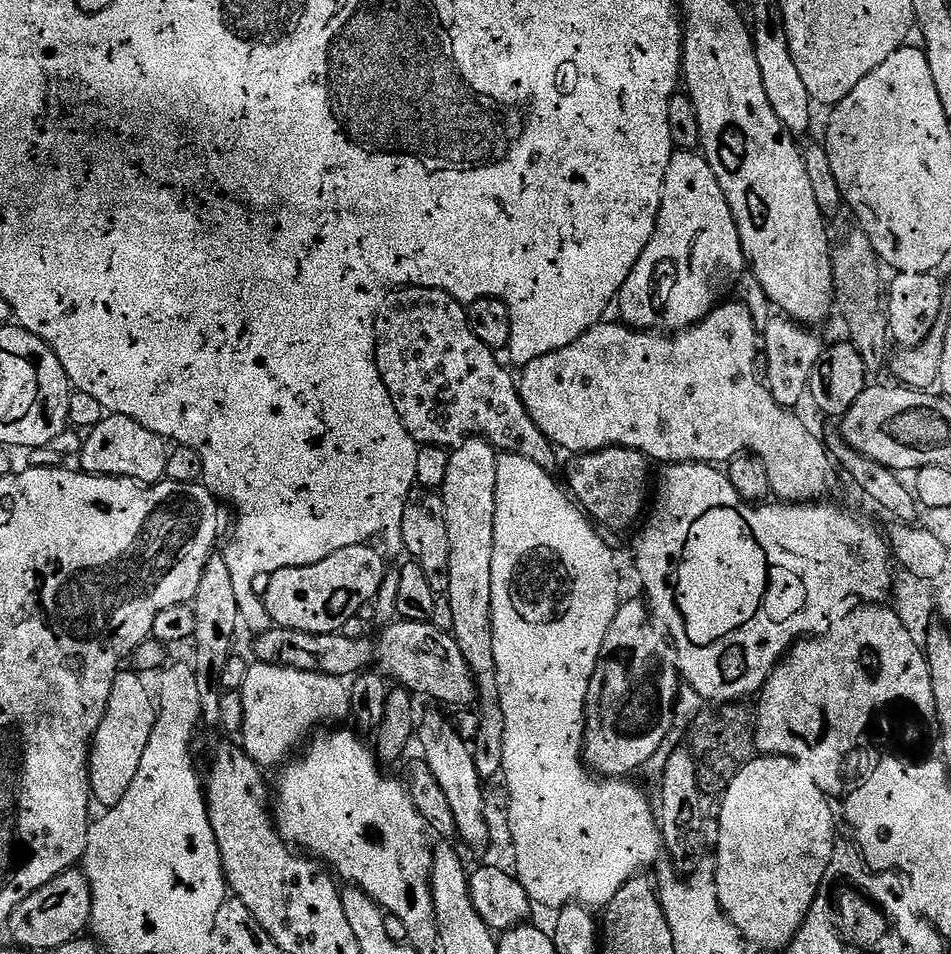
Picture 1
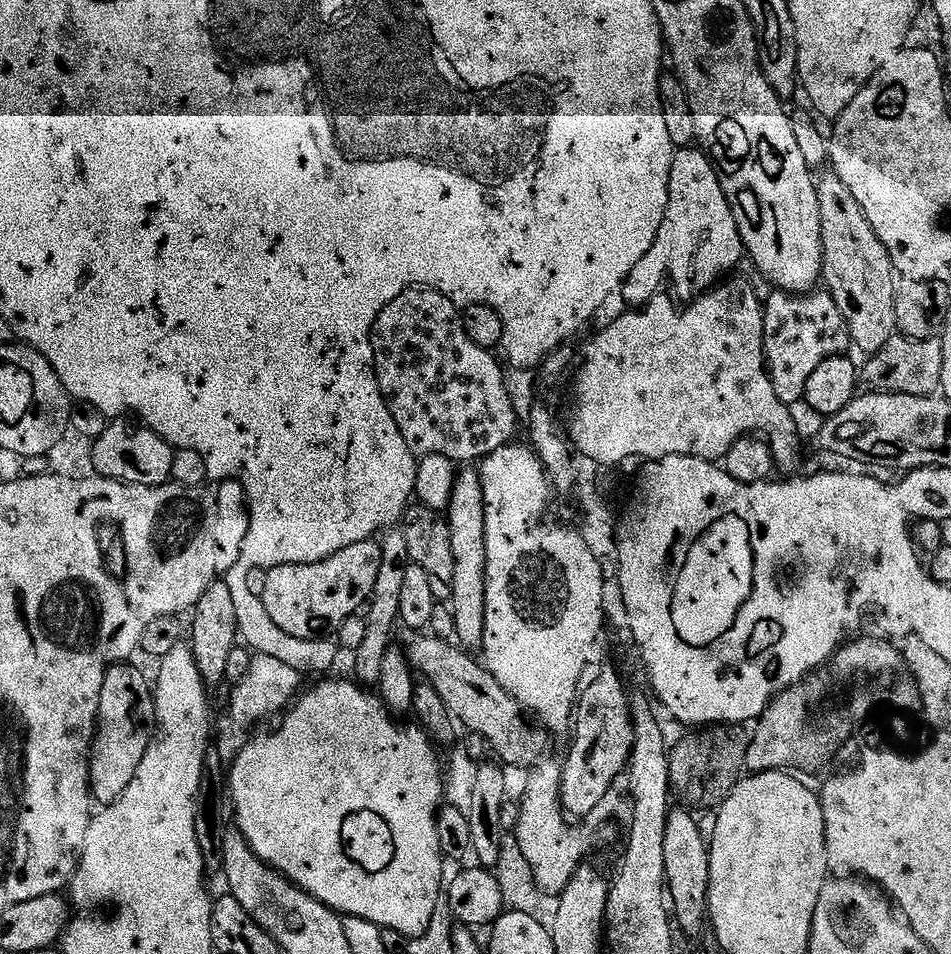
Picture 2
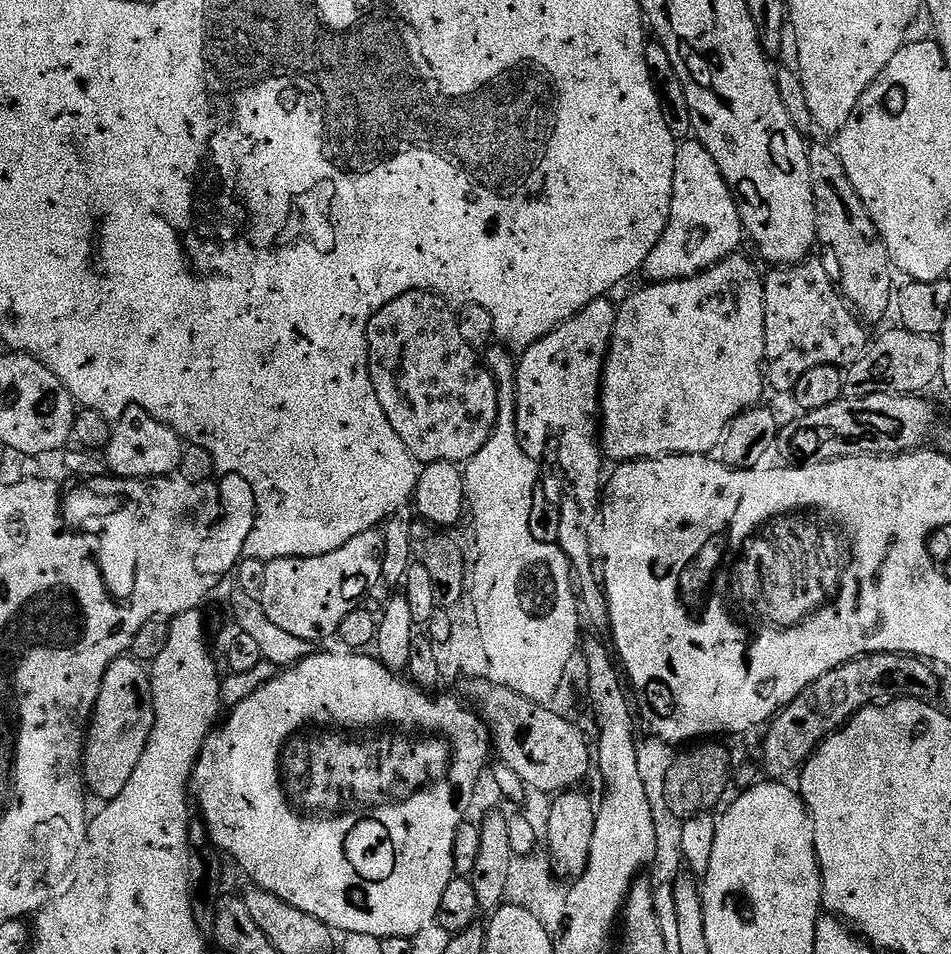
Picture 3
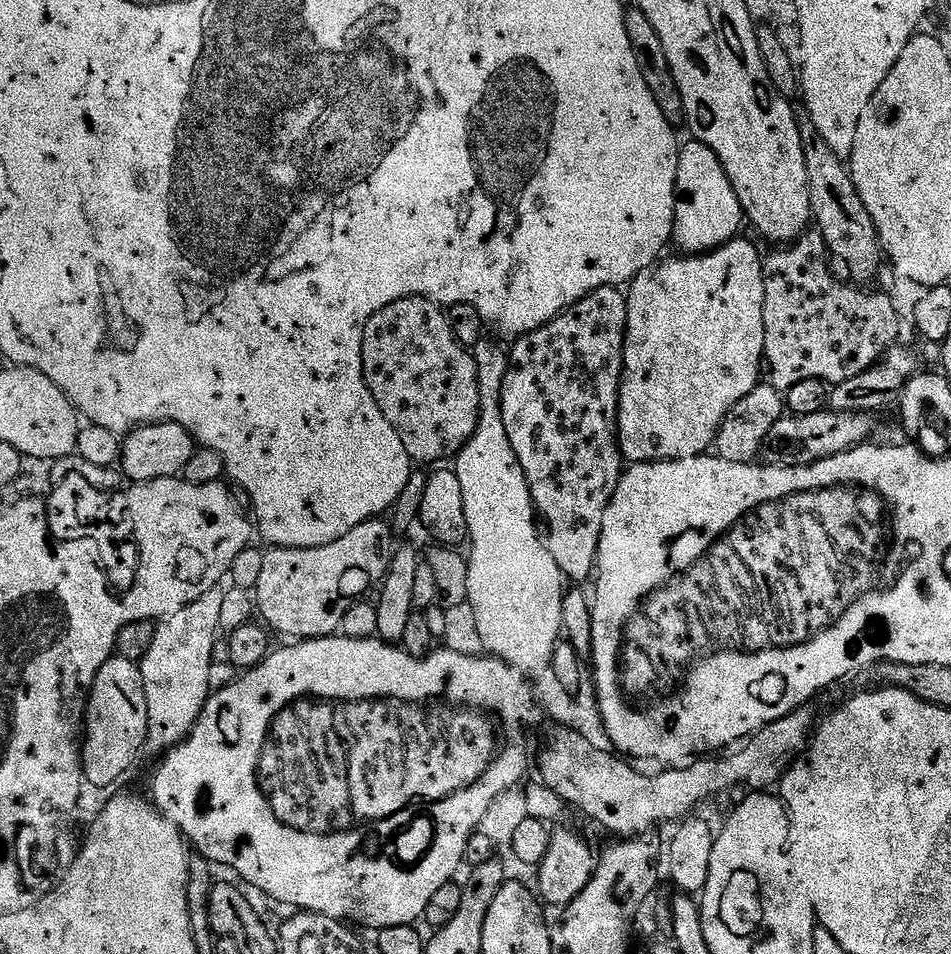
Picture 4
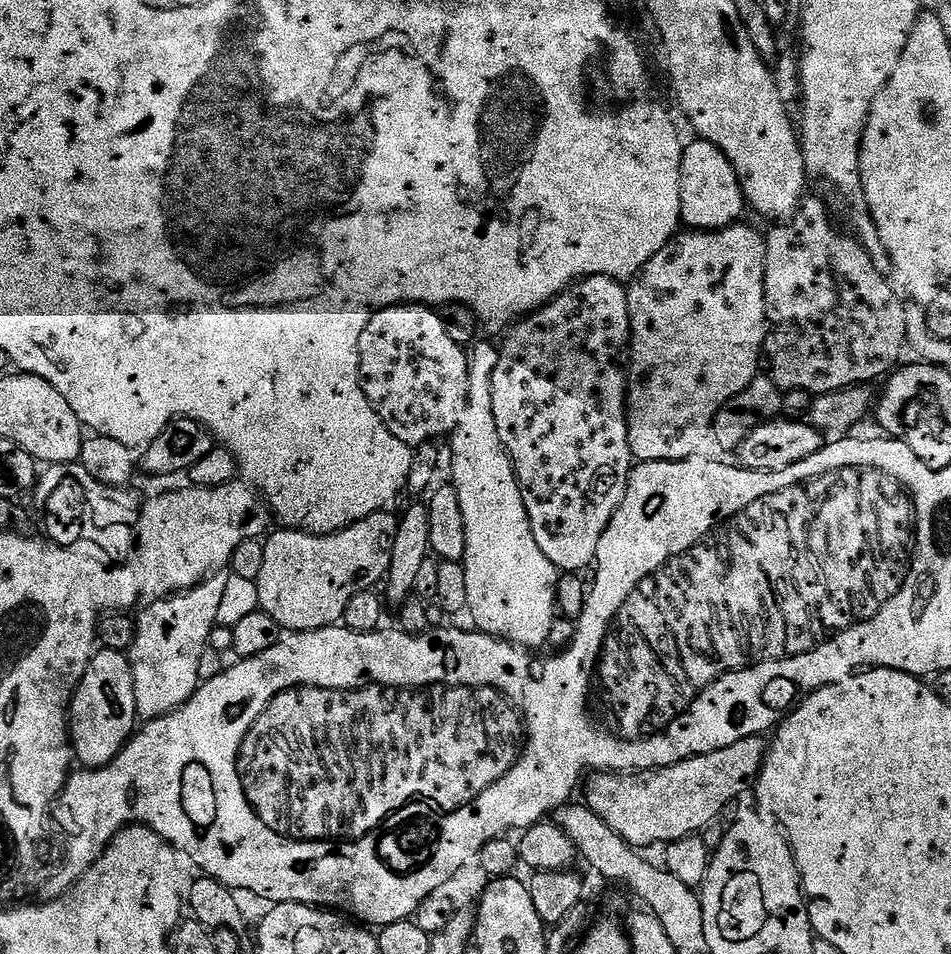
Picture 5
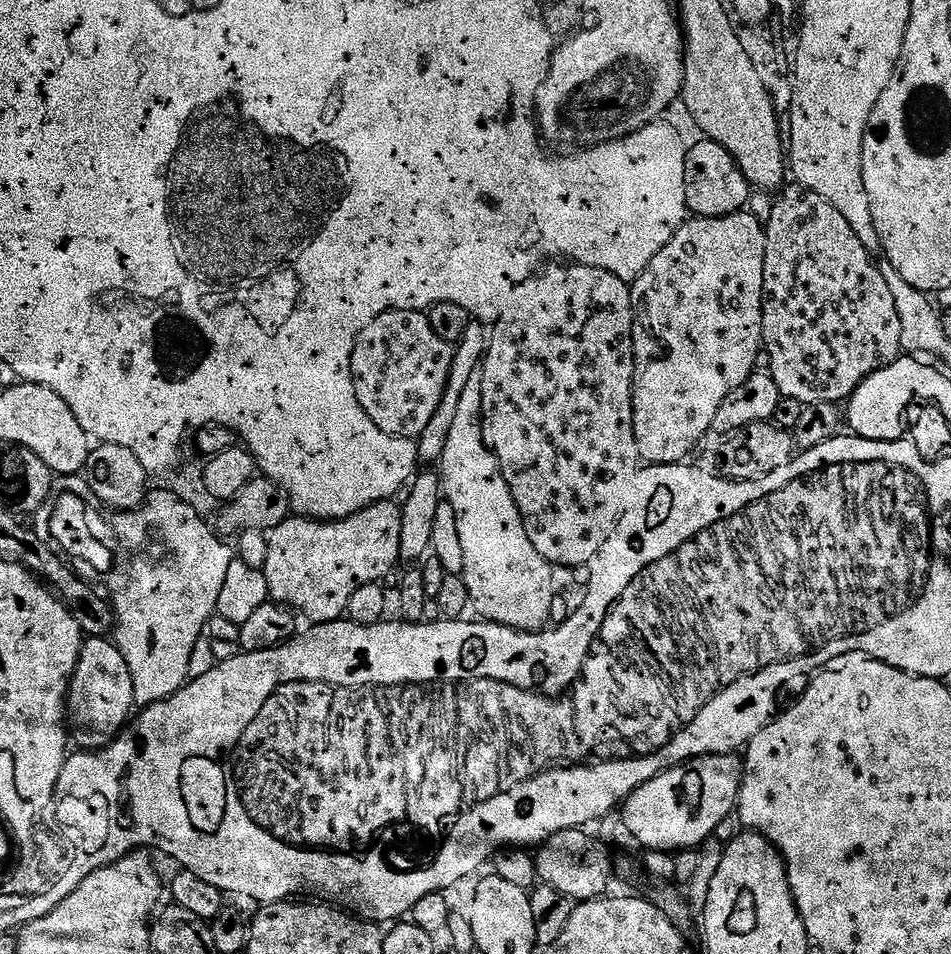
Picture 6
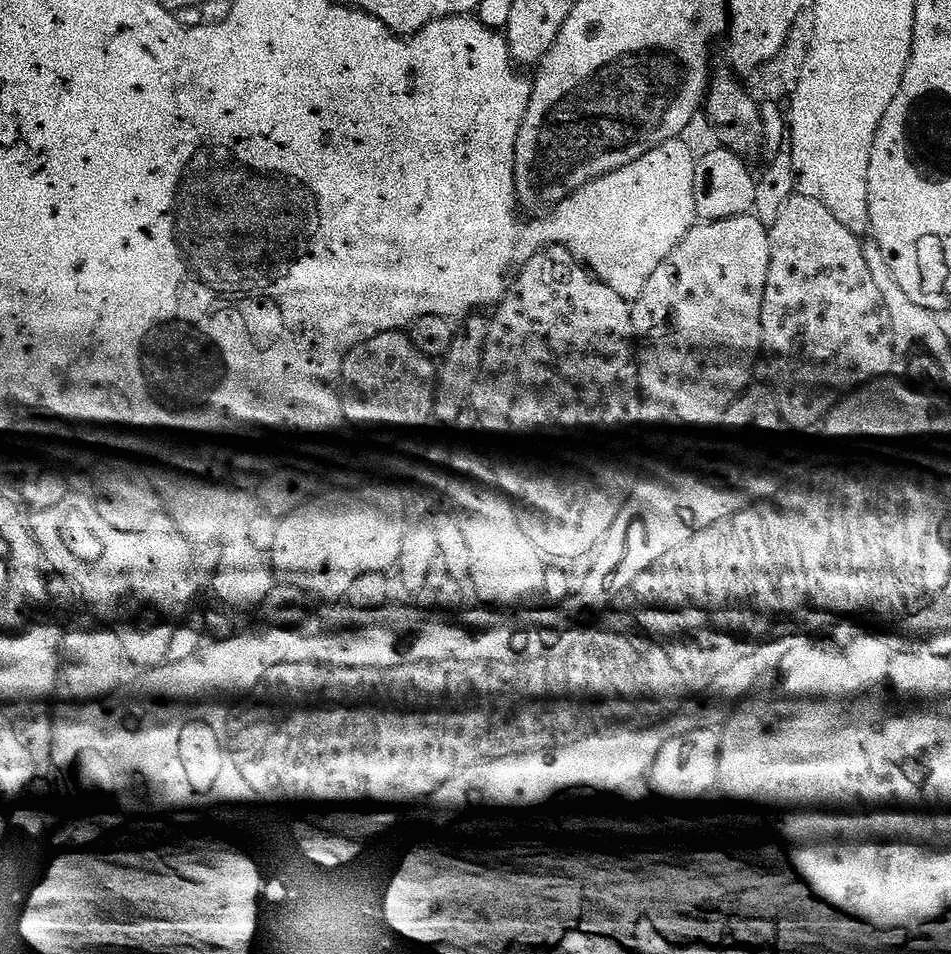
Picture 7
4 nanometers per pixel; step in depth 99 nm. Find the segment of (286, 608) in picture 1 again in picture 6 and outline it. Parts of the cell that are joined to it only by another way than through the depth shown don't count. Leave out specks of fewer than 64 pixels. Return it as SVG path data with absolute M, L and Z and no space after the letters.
M392 500L371 504L366 510L345 520L309 520L293 515L271 529L266 537L268 553L262 571L268 583L269 597L275 603L292 609L293 613L312 620L308 622L313 625L329 624L332 620L341 619L348 611L351 595L359 587L383 581L383 576L390 575L392 567L401 563L402 518L399 507Z

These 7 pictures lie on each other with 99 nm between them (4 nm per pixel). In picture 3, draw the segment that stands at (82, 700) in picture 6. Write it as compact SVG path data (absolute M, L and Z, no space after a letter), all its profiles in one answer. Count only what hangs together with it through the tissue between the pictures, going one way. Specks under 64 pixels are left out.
M135 658L115 660L106 670L102 678L102 690L98 694L98 702L92 709L92 723L88 725L88 739L84 741L84 783L87 791L92 792L107 802L118 798L122 790L126 790L126 782L130 782L130 774L138 770L138 762L142 762L142 754L146 750L146 742L152 733L152 689L150 676L145 665Z

